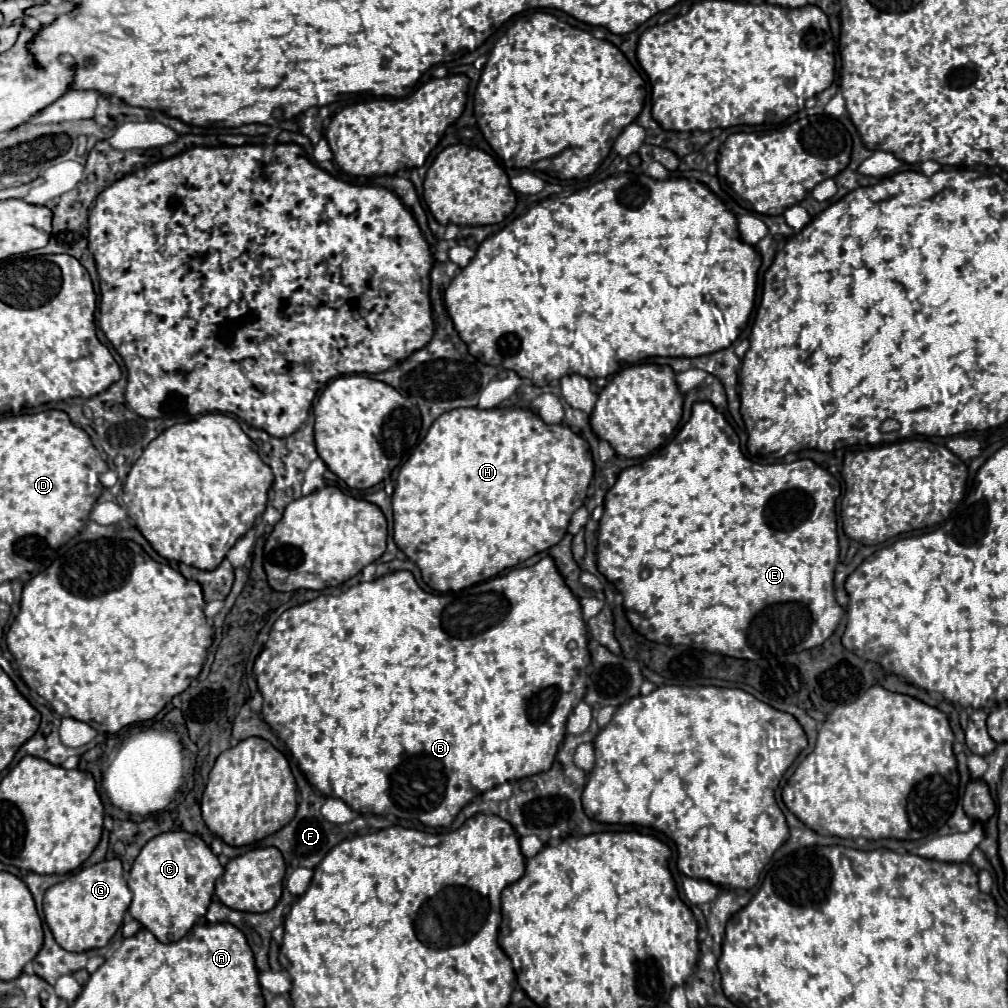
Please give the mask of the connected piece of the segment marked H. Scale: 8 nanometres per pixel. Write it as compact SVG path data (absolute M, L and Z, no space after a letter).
M462 407L446 411L400 467L392 495L394 541L420 567L426 585L440 593L460 591L556 545L566 535L572 513L586 499L592 473L590 449L568 425L548 425L528 409Z

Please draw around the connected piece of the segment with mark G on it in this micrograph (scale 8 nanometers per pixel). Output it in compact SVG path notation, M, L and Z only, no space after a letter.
M104 859L90 867L68 875L62 883L46 889L44 917L56 939L56 943L74 953L106 947L124 921L124 913L130 905L130 889L122 875L120 859Z

